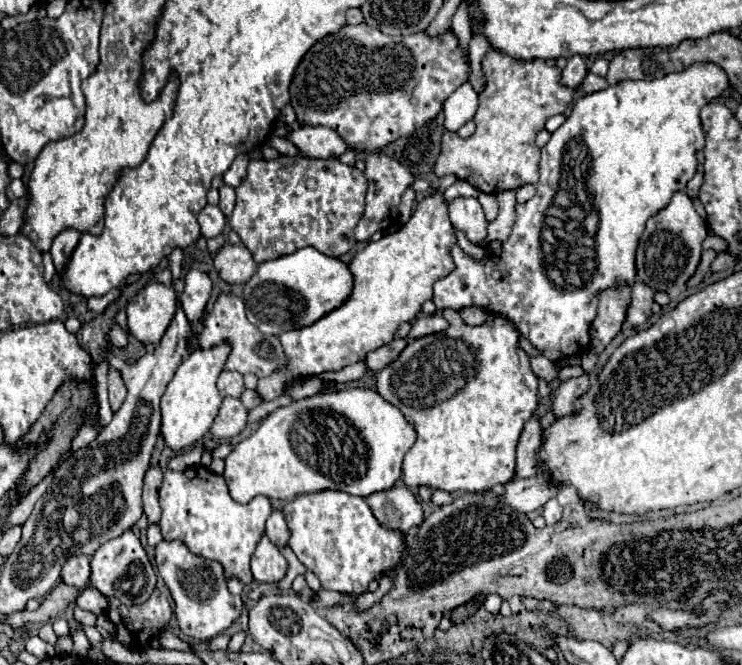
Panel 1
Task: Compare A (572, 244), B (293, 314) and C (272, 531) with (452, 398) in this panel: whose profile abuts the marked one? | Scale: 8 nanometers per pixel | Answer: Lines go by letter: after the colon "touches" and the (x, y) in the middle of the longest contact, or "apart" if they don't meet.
A: touches (510, 320)
B: apart
C: apart

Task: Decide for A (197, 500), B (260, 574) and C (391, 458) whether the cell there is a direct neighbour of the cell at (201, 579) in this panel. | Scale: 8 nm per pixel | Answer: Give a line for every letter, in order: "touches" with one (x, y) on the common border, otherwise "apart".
A: touches (199, 555)
B: apart
C: apart

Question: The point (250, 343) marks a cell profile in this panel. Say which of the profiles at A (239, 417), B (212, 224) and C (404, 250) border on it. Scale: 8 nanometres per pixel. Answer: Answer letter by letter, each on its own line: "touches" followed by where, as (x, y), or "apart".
A: apart
B: apart
C: touches (285, 360)

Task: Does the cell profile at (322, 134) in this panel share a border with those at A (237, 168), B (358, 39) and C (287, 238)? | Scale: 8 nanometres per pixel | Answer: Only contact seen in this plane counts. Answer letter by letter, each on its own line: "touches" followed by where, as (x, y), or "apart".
A: apart
B: touches (331, 129)
C: touches (317, 158)

